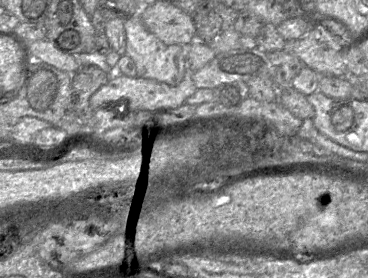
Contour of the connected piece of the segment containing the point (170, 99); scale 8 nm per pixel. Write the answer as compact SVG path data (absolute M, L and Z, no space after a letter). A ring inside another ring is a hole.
M187 66L184 79L176 86L147 78L127 77L120 73L112 73L106 85L100 87L90 98L90 107L97 110L101 107L112 108L115 103L126 103L128 111L168 111L186 103L197 90L193 83L193 73Z

